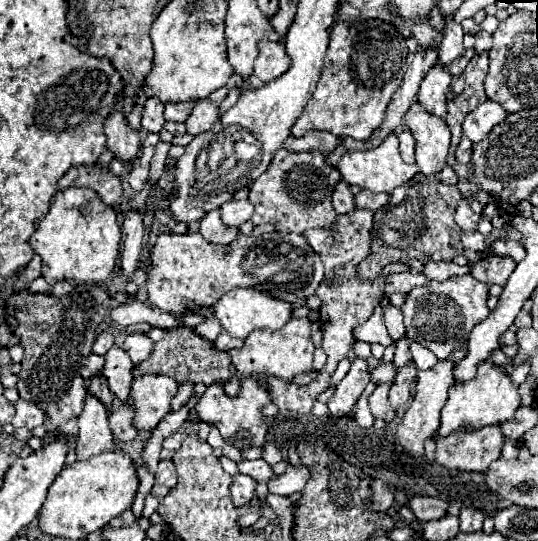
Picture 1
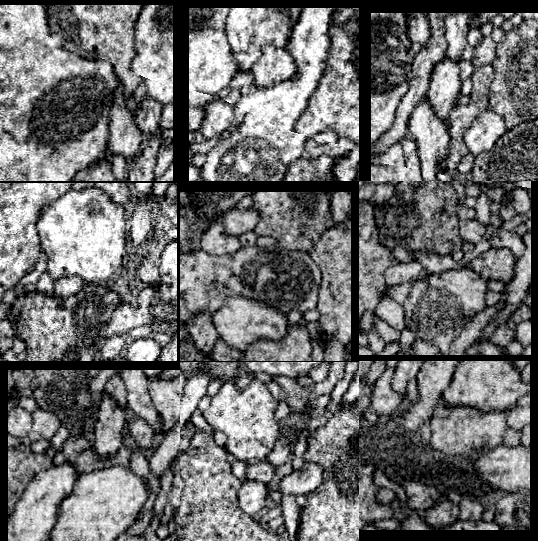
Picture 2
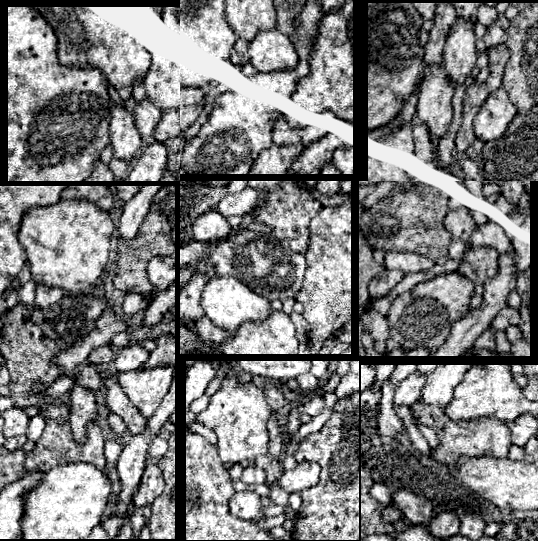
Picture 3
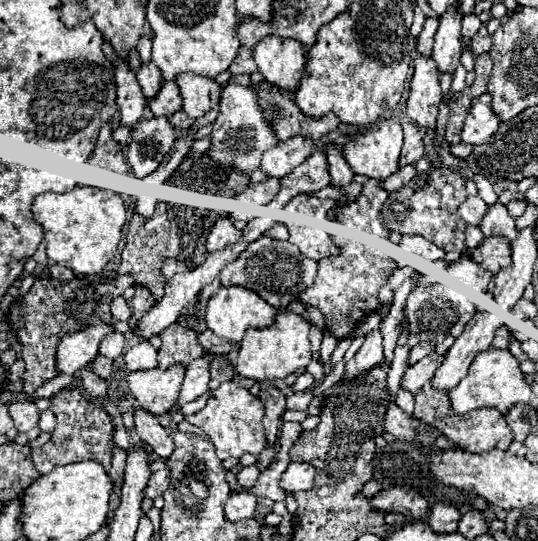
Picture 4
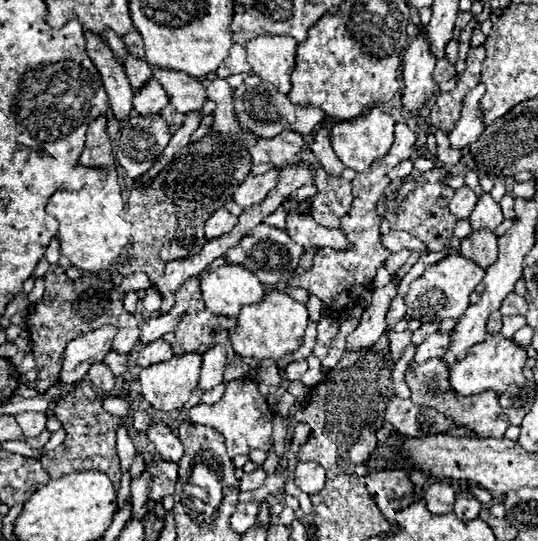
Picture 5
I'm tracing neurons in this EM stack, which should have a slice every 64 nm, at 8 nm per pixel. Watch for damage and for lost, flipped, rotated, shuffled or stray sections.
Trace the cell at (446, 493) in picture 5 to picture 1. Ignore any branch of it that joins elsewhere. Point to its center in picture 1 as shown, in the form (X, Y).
(440, 531)

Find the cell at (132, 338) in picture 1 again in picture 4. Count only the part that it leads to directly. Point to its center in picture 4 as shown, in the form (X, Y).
(144, 356)

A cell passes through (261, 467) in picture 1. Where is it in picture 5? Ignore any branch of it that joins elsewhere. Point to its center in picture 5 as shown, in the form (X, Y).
(252, 480)

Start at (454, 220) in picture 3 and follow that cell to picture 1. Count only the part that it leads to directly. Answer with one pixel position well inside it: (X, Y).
(472, 240)

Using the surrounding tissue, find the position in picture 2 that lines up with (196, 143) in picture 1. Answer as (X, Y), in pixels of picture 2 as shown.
(213, 153)

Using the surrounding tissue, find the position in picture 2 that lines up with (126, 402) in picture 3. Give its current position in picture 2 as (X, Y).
(153, 406)

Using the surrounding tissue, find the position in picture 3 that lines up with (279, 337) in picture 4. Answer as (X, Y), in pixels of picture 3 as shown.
(269, 329)

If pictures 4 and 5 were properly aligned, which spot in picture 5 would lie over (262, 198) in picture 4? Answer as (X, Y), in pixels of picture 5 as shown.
(253, 195)

